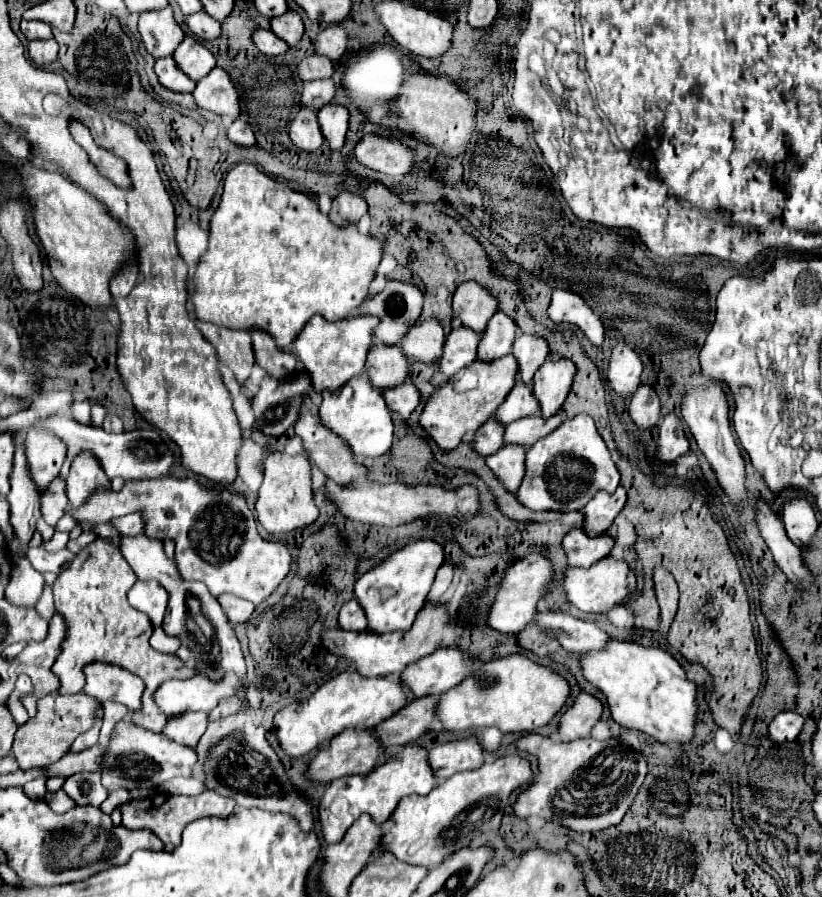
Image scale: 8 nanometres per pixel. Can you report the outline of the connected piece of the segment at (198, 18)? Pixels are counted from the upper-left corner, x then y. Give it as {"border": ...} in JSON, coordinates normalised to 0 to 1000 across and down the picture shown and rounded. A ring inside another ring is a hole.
{"border":[[[249,12],[227,17],[227,19],[225,19],[225,28],[230,30],[230,35],[232,35],[237,41],[249,43],[249,46],[264,43],[264,41],[269,39],[269,26],[262,23],[259,19],[252,19]]]}

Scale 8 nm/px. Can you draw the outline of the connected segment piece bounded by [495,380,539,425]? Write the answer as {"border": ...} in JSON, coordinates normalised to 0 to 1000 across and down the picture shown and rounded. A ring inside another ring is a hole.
{"border":[[[648,424],[644,429],[636,429],[634,425],[624,429],[624,434],[614,443],[614,447],[602,458],[602,467],[609,474],[619,474],[619,472],[624,472],[629,467],[636,467],[636,465],[656,463],[656,449],[651,447],[651,443],[646,438],[647,429]]]}

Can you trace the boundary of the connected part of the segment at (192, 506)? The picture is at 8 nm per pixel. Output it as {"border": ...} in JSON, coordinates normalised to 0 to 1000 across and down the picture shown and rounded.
{"border":[[[176,534],[152,538],[145,550],[120,545],[101,565],[84,565],[82,572],[103,583],[133,583],[140,576],[172,572],[179,599],[193,603],[208,601],[213,605],[218,641],[225,648],[249,650],[259,666],[266,661],[283,661],[315,674],[352,639],[352,612],[315,599],[310,576],[298,556],[288,550],[242,541],[237,534]]]}

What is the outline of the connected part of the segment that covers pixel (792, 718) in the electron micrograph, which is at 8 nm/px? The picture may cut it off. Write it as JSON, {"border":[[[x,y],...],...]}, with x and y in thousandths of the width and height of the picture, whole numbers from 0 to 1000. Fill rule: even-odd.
{"border":[[[953,793],[948,795],[938,806],[936,806],[936,815],[933,815],[933,822],[940,826],[940,828],[960,828],[960,826],[967,826],[974,810],[977,810],[977,799],[970,797],[970,795],[962,795],[962,793]]]}

